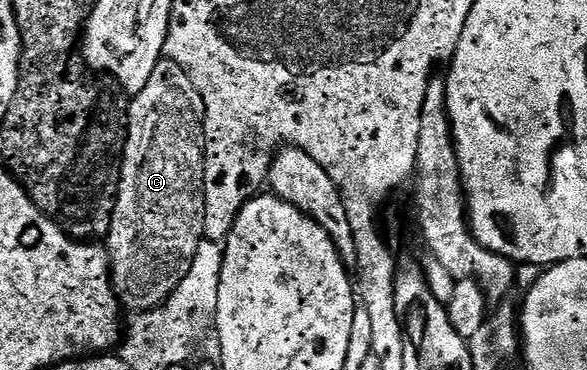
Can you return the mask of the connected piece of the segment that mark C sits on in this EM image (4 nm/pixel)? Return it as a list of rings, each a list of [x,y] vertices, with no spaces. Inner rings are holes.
[[[166,58],[153,70],[145,90],[134,93],[127,110],[127,145],[119,175],[119,196],[105,237],[111,259],[111,285],[120,305],[131,314],[151,312],[180,291],[183,279],[195,264],[195,255],[205,243],[205,146],[207,107],[189,74]]]

